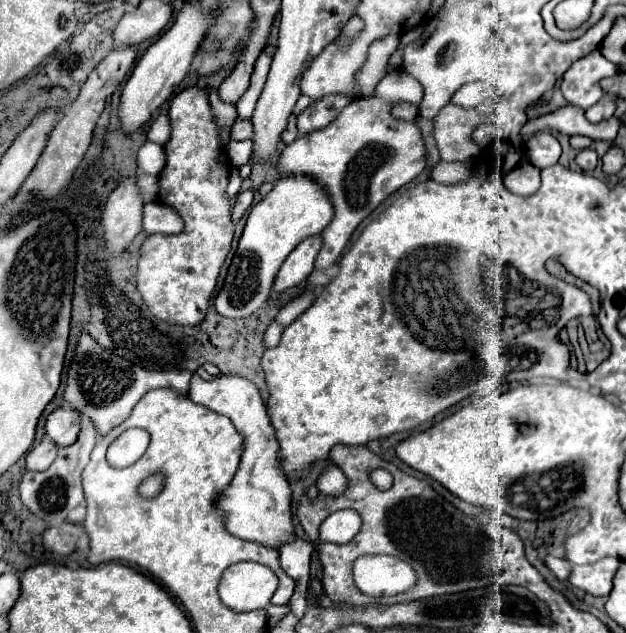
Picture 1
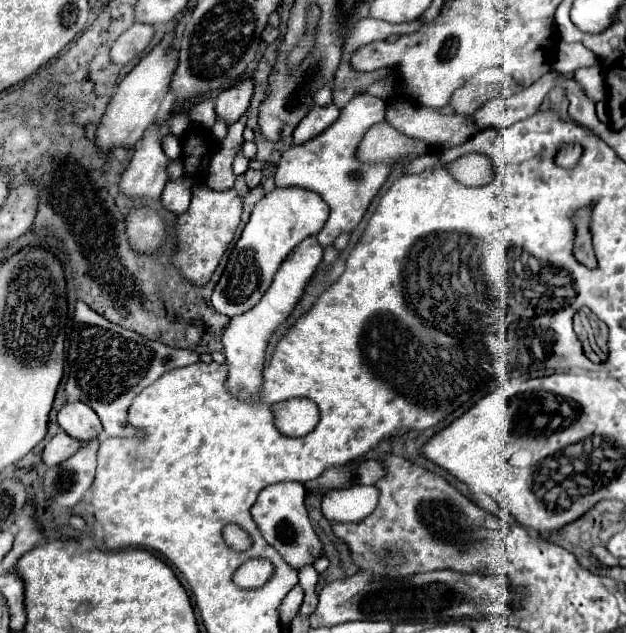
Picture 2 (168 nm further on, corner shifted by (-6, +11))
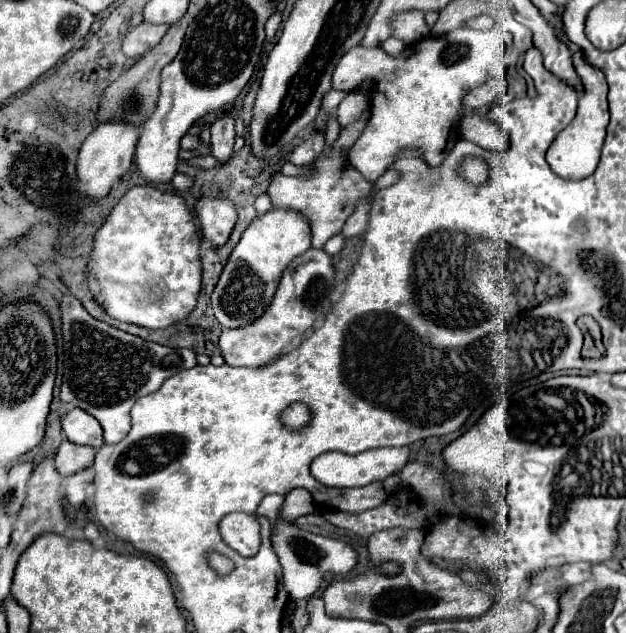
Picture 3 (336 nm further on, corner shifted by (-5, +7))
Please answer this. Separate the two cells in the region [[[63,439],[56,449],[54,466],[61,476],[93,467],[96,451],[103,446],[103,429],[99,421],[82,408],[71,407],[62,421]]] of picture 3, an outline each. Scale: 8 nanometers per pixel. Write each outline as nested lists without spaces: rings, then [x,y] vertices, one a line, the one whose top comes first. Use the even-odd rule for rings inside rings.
[[[71,407],[62,421],[63,438],[73,444],[87,445],[97,450],[103,446],[103,429],[99,421],[82,408]]]
[[[66,438],[62,439],[56,450],[54,466],[57,472],[64,477],[92,468],[97,451],[92,446],[73,444]]]

